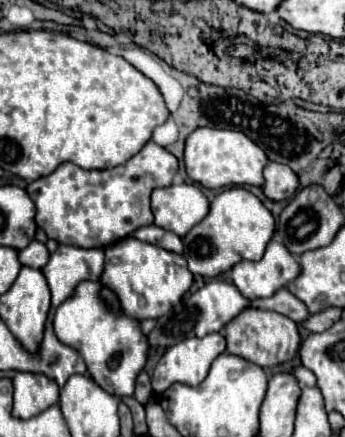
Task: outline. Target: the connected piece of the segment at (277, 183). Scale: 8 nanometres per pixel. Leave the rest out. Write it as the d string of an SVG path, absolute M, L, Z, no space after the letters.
M269 163L263 171L265 183L263 183L263 193L271 201L283 201L283 199L293 199L293 193L299 187L297 175L281 163Z

